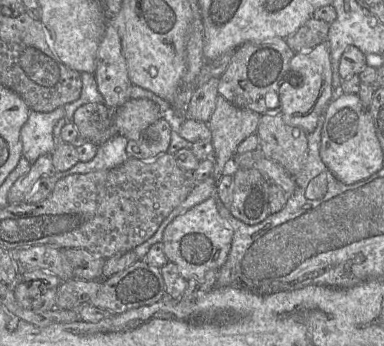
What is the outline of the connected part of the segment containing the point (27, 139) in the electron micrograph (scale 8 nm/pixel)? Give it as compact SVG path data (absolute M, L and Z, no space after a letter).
M63 107L50 112L30 111L27 121L20 130L22 155L32 164L38 157L51 154L59 139L53 135L56 122L65 117Z

